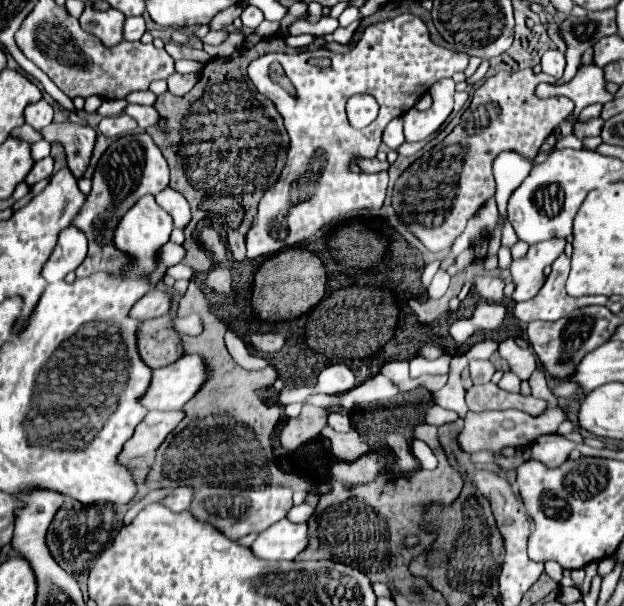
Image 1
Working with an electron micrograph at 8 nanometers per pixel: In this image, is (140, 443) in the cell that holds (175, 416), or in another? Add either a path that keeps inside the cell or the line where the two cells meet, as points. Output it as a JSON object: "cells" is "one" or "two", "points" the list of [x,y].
{"cells":"one","points":[[160,428]]}

